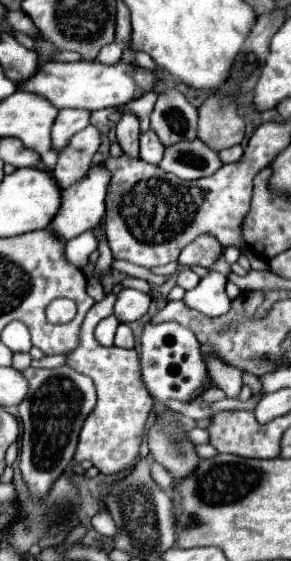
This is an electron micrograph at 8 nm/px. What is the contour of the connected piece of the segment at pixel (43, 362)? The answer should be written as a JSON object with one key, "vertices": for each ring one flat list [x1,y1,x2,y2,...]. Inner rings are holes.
{"vertices":[[65,355,45,356,40,360,33,360,31,366,34,368,56,368,65,364]]}

